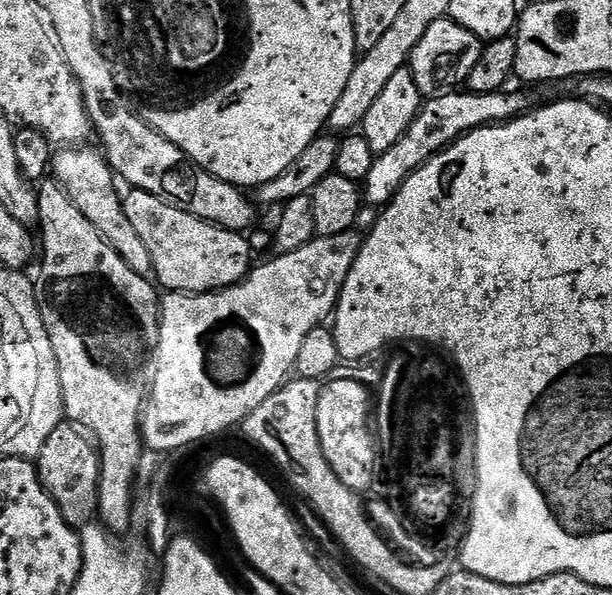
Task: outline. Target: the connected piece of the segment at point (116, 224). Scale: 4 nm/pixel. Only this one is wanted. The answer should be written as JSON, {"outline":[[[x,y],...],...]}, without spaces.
{"outline":[[[82,145],[77,149],[58,149],[53,152],[52,175],[59,185],[66,190],[68,197],[72,197],[72,205],[96,225],[96,229],[116,249],[120,257],[135,271],[147,277],[154,275],[152,257],[148,253],[148,245],[140,241],[140,233],[136,233],[136,228],[132,221],[128,221],[128,213],[124,213],[122,204],[123,196],[118,195],[119,184],[116,176],[106,156],[101,150],[93,151],[90,145]]]}

